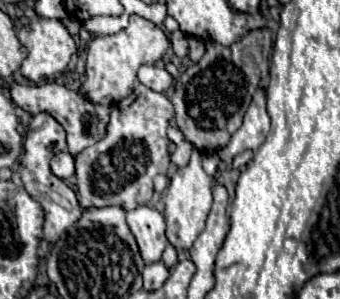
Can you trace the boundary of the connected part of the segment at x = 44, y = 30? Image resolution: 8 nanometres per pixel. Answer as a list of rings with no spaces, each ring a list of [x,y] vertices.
[[[58,19],[30,21],[28,25],[24,25],[18,31],[18,39],[28,49],[28,57],[22,61],[20,73],[26,79],[30,79],[32,83],[42,83],[42,81],[48,81],[48,79],[54,79],[54,77],[66,73],[66,67],[68,67],[72,55],[76,53],[76,43],[73,37],[70,37],[68,29]]]

